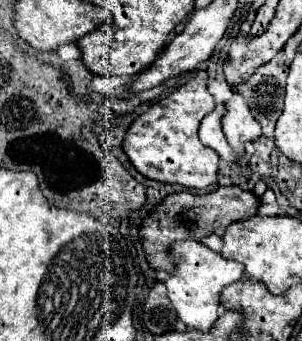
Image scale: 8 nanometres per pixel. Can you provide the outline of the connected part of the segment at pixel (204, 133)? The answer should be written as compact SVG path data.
M223 103L215 105L215 109L201 121L201 129L199 129L199 139L215 149L219 153L221 159L233 163L235 161L235 151L229 147L225 135L223 135L223 129L221 129L221 119L223 119L223 111L227 111L227 107Z

